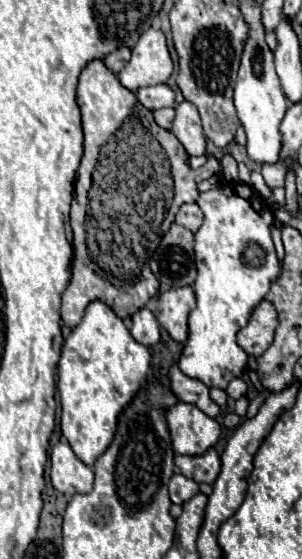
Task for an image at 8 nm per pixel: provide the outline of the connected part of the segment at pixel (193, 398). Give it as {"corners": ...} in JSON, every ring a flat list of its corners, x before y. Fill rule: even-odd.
{"corners":[[178,366,170,368,170,380,172,380,172,392,180,398,180,402,188,402,188,404,198,406,210,418,216,418,220,414,220,406,212,402,206,384,182,374]]}

